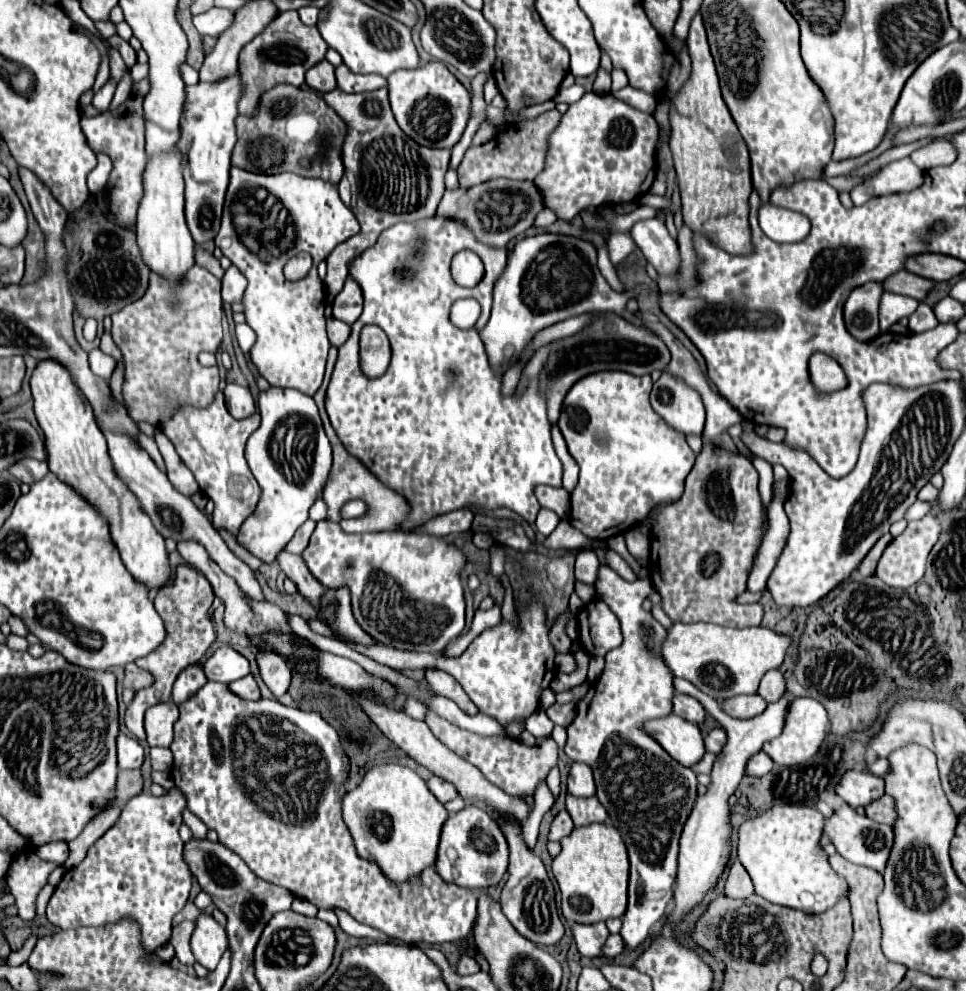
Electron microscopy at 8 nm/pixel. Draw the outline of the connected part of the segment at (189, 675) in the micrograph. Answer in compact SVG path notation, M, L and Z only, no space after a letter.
M195 662L195 664L187 666L185 670L181 670L181 674L175 680L175 686L173 686L173 702L175 704L183 702L189 694L197 692L197 688L201 688L205 682L207 682L207 676L205 676L201 664Z

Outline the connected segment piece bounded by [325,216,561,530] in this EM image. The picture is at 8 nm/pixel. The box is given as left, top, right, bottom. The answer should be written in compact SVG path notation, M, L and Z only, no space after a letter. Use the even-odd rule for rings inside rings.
M431 216L415 222L401 222L383 230L377 244L367 248L349 264L349 276L361 286L365 306L363 314L351 326L349 340L339 348L339 358L325 396L325 408L345 448L355 458L361 458L361 462L381 478L381 482L387 482L389 488L407 498L411 516L401 526L403 530L421 526L435 516L471 506L484 510L511 508L533 524L541 510L535 486L561 486L561 460L551 444L551 422L547 418L547 400L539 392L539 376L529 380L521 396L517 392L503 396L503 374L491 368L479 334L489 320L493 282L505 268L505 262L505 248L487 246L477 240L463 222ZM467 248L479 254L485 264L483 280L473 288L455 284L451 276L451 258L459 250ZM459 298L475 298L481 304L481 316L469 330L457 328L449 320L451 306ZM367 324L379 326L391 342L391 364L379 378L369 378L359 372L359 332Z

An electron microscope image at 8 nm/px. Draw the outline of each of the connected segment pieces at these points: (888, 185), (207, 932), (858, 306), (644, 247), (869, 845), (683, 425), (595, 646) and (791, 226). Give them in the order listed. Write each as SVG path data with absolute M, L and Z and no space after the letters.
M909 158L895 160L895 162L887 164L885 168L881 168L869 180L857 184L851 190L851 200L855 206L861 206L869 198L875 198L875 196L883 196L889 192L891 194L909 192L909 190L921 186L921 182L923 182L923 172Z
M201 912L195 920L195 930L191 936L191 950L195 954L195 960L215 970L223 952L227 950L227 932L225 928L207 912Z
M869 282L853 290L845 302L845 326L857 340L871 340L879 334L879 302L883 296L881 282Z
M659 218L641 220L631 228L635 244L659 274L673 274L679 268L677 242L671 238L667 226Z
M843 804L825 824L825 834L833 840L837 852L853 862L853 864L861 864L861 866L867 866L867 868L873 868L877 872L885 872L885 866L887 866L887 860L889 860L889 854L891 854L891 848L895 844L895 832L893 832L893 826L887 826L887 824L879 824L879 822L873 822L871 818L867 816L861 816L857 814L851 806Z
M661 374L651 390L653 410L675 430L701 436L705 426L705 408L697 390L679 378Z
M599 598L591 600L577 614L577 622L579 622L579 644L585 652L589 652L589 656L605 656L609 650L621 646L623 642L617 616Z
M761 202L758 211L759 226L775 242L799 242L809 234L811 224L801 213Z

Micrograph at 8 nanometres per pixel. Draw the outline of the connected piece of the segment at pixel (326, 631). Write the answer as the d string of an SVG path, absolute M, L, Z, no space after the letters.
M529 604L529 606L521 608L519 622L521 622L521 632L515 632L515 628L505 620L499 626L481 632L469 644L469 648L457 658L435 657L425 652L402 651L381 644L371 647L361 646L337 636L332 628L317 618L307 623L313 632L344 642L351 649L380 664L400 670L430 667L447 670L465 686L465 692L471 696L471 700L483 714L495 718L501 726L509 726L515 720L525 722L533 712L539 710L541 692L550 686L551 680L555 676L555 672L553 672L555 670L555 662L553 662L555 650L547 638L549 628L545 626L543 606Z

